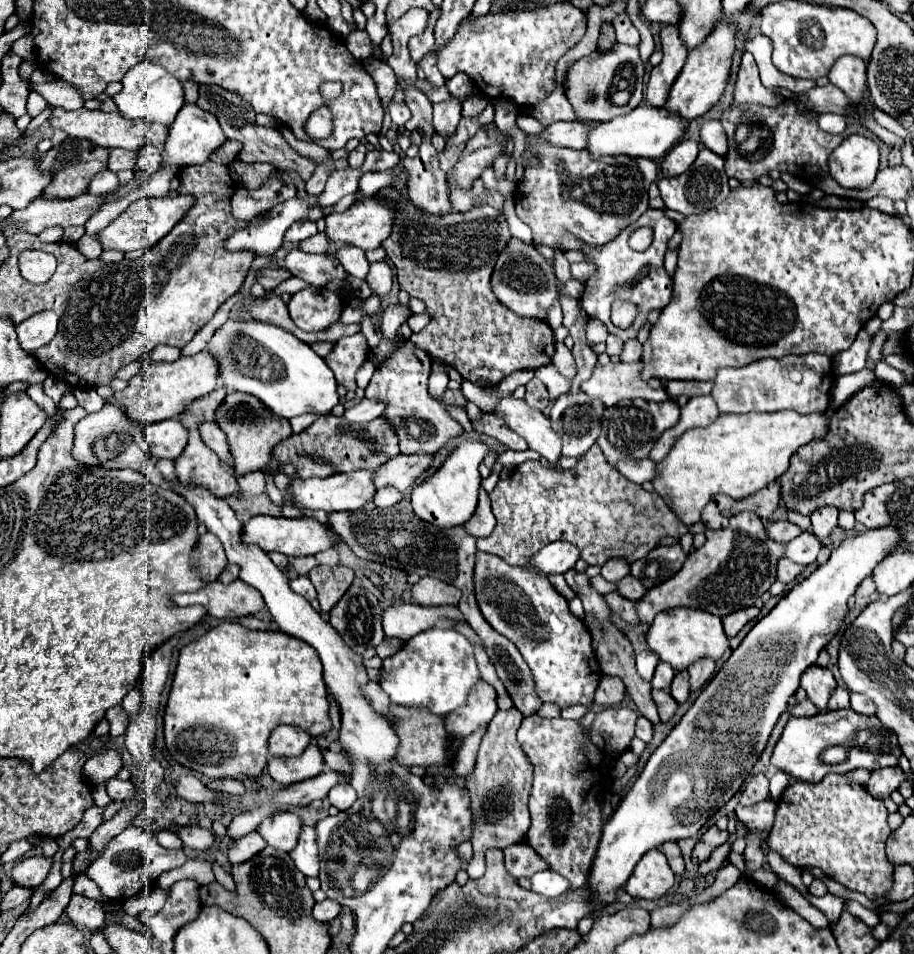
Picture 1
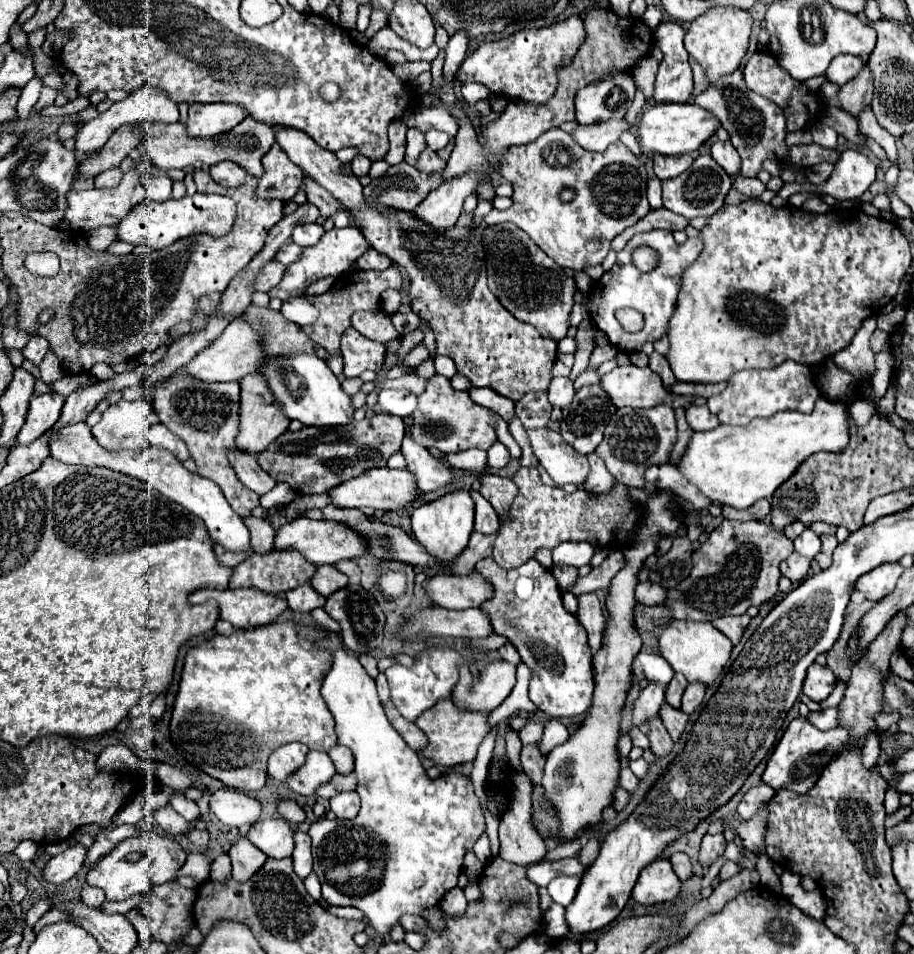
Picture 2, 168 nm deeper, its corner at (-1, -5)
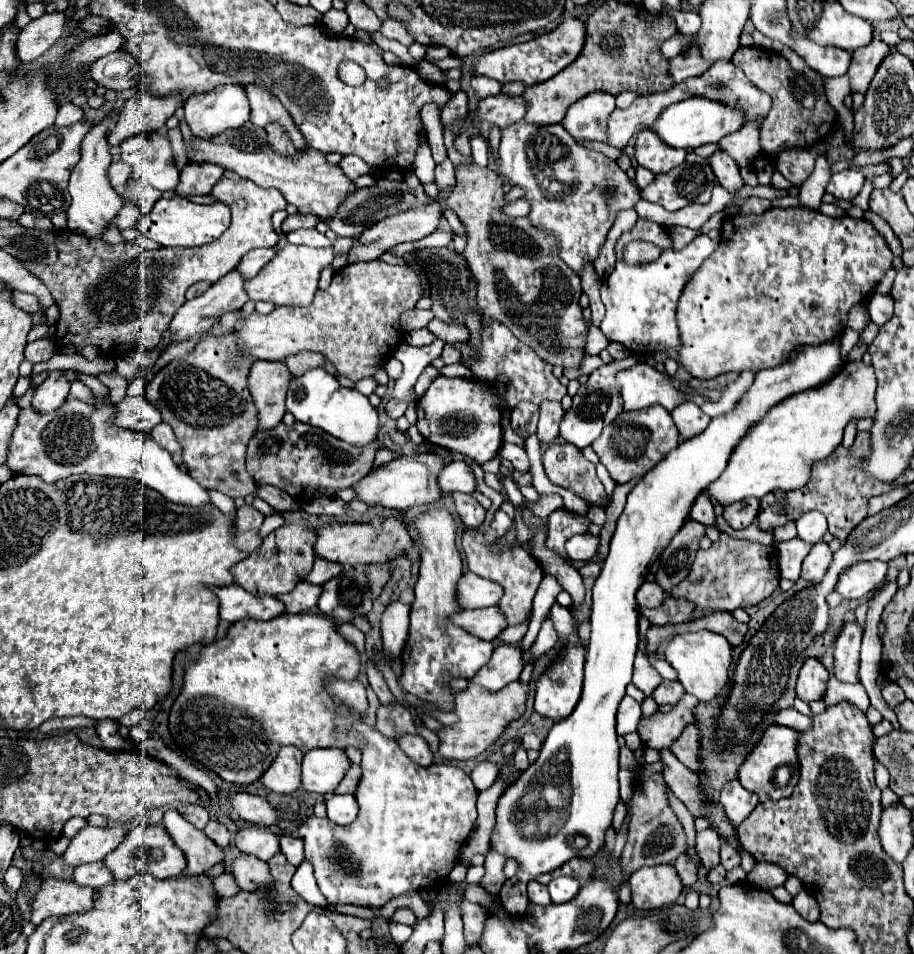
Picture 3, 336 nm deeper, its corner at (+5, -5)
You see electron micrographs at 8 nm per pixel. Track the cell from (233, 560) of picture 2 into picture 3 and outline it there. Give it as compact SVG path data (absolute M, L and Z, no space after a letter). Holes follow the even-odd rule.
M242 505L238 509L238 515L236 515L236 537L234 537L234 543L238 549L242 551L256 551L262 543L262 537L258 535L258 529L264 521L264 515L254 509L252 505Z

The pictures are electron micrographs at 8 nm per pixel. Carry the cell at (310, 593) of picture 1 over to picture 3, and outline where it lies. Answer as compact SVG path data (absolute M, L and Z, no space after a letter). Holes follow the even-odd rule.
M300 581L290 593L278 595L278 599L286 605L288 613L304 613L304 611L312 611L316 607L320 593L322 593L320 585Z

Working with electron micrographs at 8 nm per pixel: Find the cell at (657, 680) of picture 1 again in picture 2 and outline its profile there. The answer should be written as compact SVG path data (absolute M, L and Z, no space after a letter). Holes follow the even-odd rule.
M650 681L648 687L642 689L640 697L634 703L634 725L644 723L650 715L656 715L660 705L664 703L664 693L666 687L658 681Z

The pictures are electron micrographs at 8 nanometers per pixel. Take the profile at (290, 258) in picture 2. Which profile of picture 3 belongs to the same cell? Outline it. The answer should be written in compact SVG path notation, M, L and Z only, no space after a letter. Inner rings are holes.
M252 249L248 251L240 263L236 265L236 271L244 277L244 279L252 279L254 275L258 275L258 271L276 255L274 249Z

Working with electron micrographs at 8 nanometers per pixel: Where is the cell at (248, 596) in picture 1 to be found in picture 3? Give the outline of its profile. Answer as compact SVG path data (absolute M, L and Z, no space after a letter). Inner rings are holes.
M240 585L230 587L212 587L212 591L220 599L220 619L236 623L240 619L274 619L284 613L284 603L276 597L264 595L256 597L242 589Z

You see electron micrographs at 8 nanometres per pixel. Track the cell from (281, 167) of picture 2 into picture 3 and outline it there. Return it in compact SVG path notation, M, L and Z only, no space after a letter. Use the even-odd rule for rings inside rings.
M268 123L266 131L268 131L268 143L272 145L272 149L276 153L280 153L280 155L294 155L296 147L294 147L294 143L288 137L288 133L286 133L284 127L280 127L276 123Z

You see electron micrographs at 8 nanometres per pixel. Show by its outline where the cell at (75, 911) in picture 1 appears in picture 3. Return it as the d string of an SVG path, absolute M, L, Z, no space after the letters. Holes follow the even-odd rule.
M102 861L78 865L74 871L74 881L80 885L90 885L92 889L100 889L104 883L110 883L112 879L114 879L112 871Z

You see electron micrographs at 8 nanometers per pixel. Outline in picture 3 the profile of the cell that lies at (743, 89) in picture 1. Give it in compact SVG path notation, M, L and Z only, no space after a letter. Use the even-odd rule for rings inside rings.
M740 47L734 53L732 63L744 71L750 83L766 91L772 99L772 108L760 129L760 145L766 155L776 155L786 147L812 147L836 125L838 115L826 99L824 77L818 71L812 71L810 67L804 71L794 71L780 53L756 47Z

